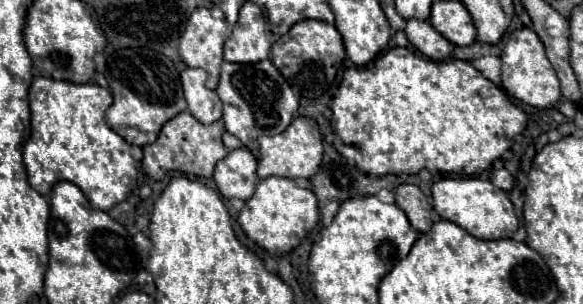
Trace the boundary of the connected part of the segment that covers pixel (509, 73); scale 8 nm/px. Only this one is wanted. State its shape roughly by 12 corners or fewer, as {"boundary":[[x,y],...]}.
{"boundary":[[531,27],[501,53],[505,91],[533,107],[555,105],[559,79]]}

